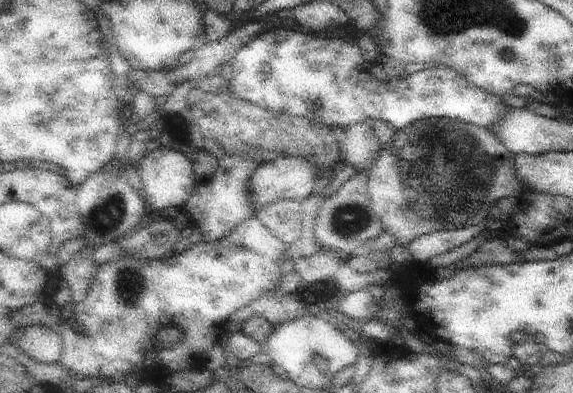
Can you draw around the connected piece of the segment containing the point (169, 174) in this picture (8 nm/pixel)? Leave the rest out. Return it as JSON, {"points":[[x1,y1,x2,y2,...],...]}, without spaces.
{"points":[[163,145,145,152,141,165,133,173,138,187,145,192,143,198,155,211,183,209,199,183,193,162,182,151]]}

